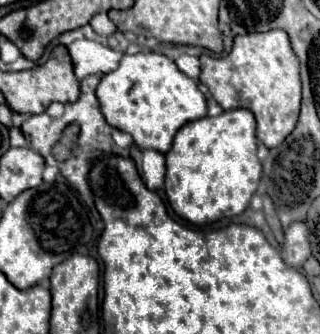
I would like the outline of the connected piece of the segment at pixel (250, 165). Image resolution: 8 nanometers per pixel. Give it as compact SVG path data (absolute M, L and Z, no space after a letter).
M235 108L221 112L219 116L199 118L187 122L173 138L171 150L165 154L167 174L165 174L165 194L175 210L175 214L191 224L209 224L219 218L239 216L253 196L261 180L261 162L257 160L257 136L255 136L255 116L245 108Z

